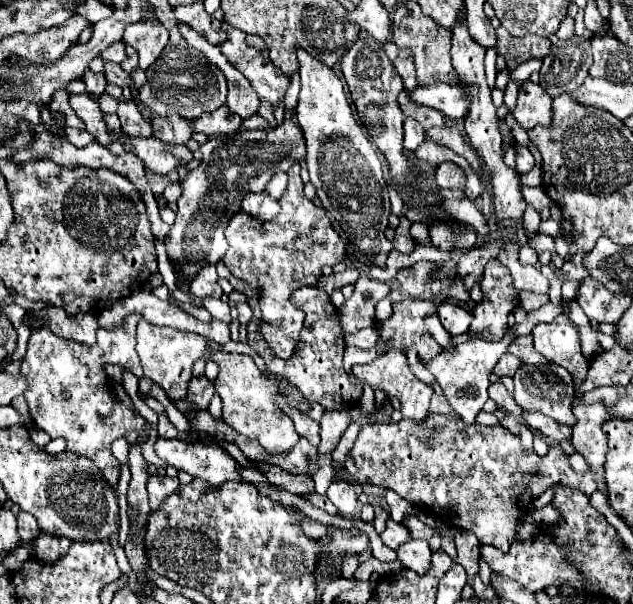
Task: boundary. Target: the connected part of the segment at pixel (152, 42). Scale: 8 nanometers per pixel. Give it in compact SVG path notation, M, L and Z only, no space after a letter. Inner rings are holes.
M149 19L145 23L127 25L123 41L139 53L139 67L147 69L167 45L169 33L157 19Z

